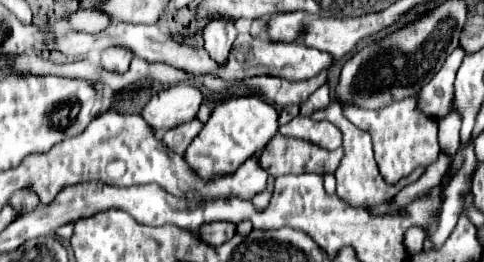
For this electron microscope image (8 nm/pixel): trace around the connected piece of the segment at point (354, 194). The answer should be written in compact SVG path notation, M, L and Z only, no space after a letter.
M332 101L328 107L324 109L318 109L316 113L310 115L310 119L314 121L330 121L334 123L340 131L342 131L342 149L344 149L344 157L336 169L336 195L346 201L348 205L354 205L354 207L372 207L372 205L380 205L380 203L386 203L386 201L392 201L398 191L402 191L406 185L414 183L420 179L420 175L424 173L424 169L414 169L414 173L410 173L408 177L404 177L404 181L398 181L394 185L388 185L382 177L380 177L380 171L378 171L378 165L376 161L372 159L372 141L370 141L370 135L362 129L358 129L356 125L352 125L340 111L340 105L336 101Z

